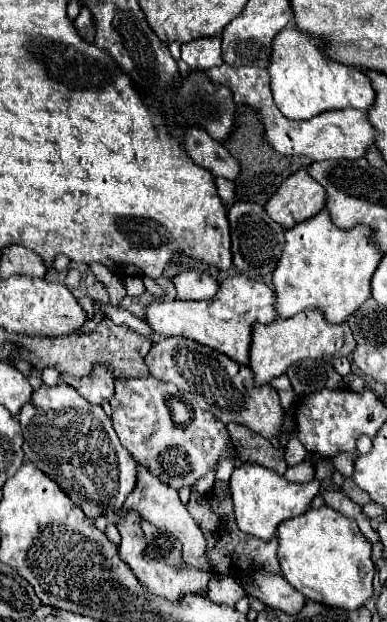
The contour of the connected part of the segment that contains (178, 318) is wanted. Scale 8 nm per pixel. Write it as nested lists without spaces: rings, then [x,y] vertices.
[[[230,276],[220,284],[218,294],[208,300],[154,300],[146,308],[146,322],[164,338],[182,336],[214,348],[240,364],[248,364],[250,330],[256,322],[274,320],[274,292],[262,282],[246,276]]]

